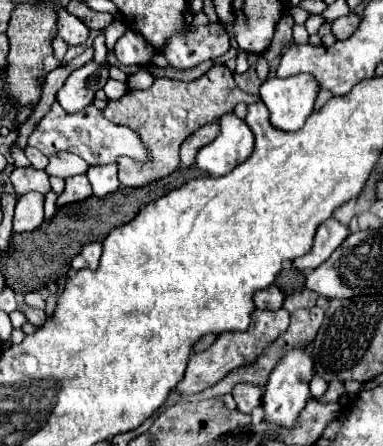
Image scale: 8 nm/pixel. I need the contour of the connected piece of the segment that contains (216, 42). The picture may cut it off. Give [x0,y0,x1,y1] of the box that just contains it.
[164,22,230,68]

